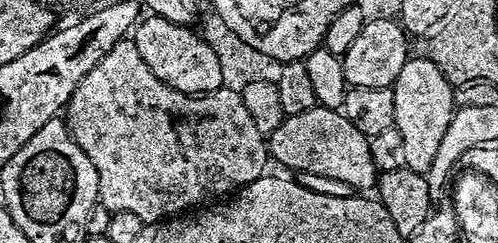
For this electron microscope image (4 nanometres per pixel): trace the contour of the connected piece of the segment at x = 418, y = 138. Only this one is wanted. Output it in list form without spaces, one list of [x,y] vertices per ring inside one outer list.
[[[425,55],[412,56],[401,67],[401,75],[397,75],[395,90],[395,123],[394,132],[399,132],[399,141],[403,144],[402,164],[408,169],[418,173],[426,173],[431,170],[433,159],[437,159],[437,147],[441,147],[441,139],[445,139],[445,131],[451,122],[451,114],[457,108],[457,102],[453,94],[453,86],[445,79],[443,72],[436,67]]]

